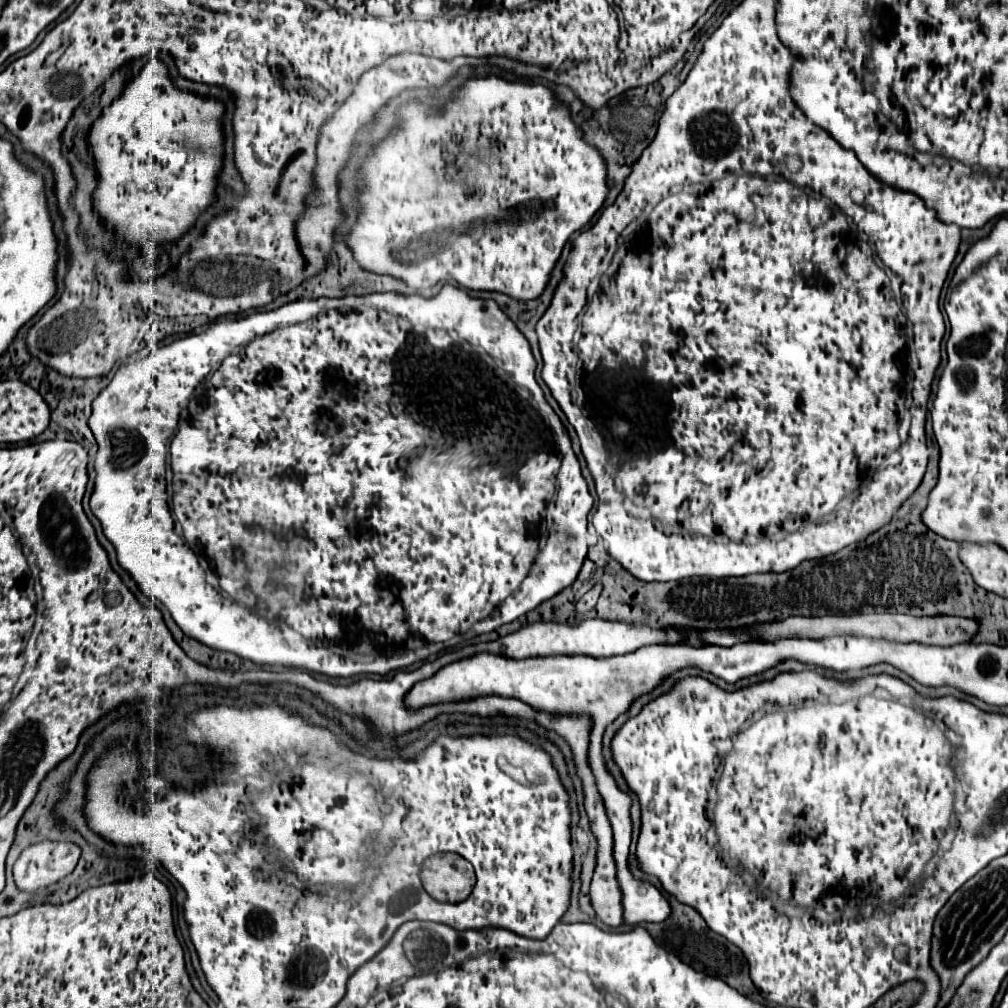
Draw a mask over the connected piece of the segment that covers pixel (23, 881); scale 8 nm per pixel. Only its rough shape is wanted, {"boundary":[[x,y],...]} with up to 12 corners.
{"boundary":[[63,841],[25,849],[17,889],[39,893],[75,869],[81,849]]}

